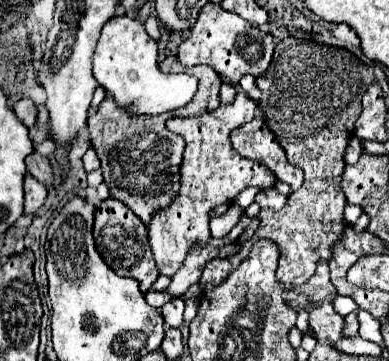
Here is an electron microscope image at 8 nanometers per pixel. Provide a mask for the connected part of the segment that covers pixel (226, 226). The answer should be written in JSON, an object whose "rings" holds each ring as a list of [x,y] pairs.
{"rings":[[[231,204],[229,207],[224,214],[210,220],[211,234],[215,238],[221,239],[227,236],[244,214],[244,211],[235,204]]]}

